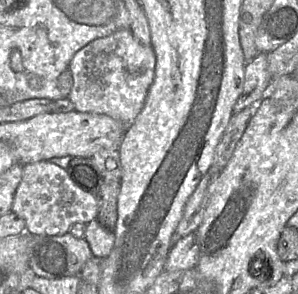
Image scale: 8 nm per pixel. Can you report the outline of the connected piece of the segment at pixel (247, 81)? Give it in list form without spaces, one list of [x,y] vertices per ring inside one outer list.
[[[259,53],[245,66],[244,86],[233,106],[233,114],[256,105],[267,93],[272,76],[268,70],[267,53]]]

